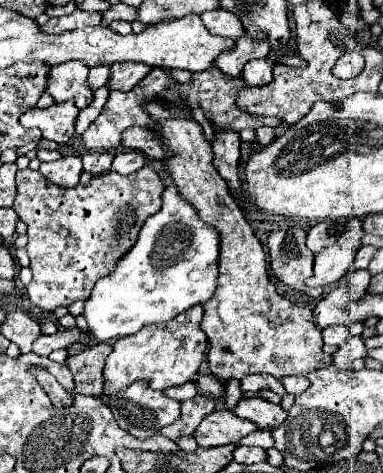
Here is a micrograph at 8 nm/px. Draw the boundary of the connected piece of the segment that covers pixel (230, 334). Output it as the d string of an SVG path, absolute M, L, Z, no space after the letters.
M145 101L145 113L149 113L149 117L153 117L153 121L157 121L157 125L159 125L159 129L155 129L155 133L167 153L167 157L163 159L163 167L165 167L169 179L177 185L181 197L185 197L185 201L189 201L197 209L197 215L201 217L201 221L205 221L205 225L213 225L213 229L217 229L217 233L219 233L217 289L215 289L213 297L203 305L205 313L203 313L203 321L201 321L201 329L209 337L207 359L209 359L211 373L215 377L219 377L219 381L229 381L229 379L241 381L245 375L255 375L255 373L267 373L267 375L273 375L275 379L283 379L287 375L307 375L313 369L329 367L331 355L323 353L323 349L321 349L323 339L321 339L321 331L315 325L311 309L291 303L289 299L281 297L275 291L275 287L269 279L269 273L267 273L261 241L255 237L251 225L245 221L243 211L229 195L227 181L213 167L213 153L211 153L209 141L205 139L203 127L193 117L185 117L185 113L173 111L175 107L185 109L185 105L181 105L181 101L177 101L177 105L165 105L165 101L155 101L155 103Z

